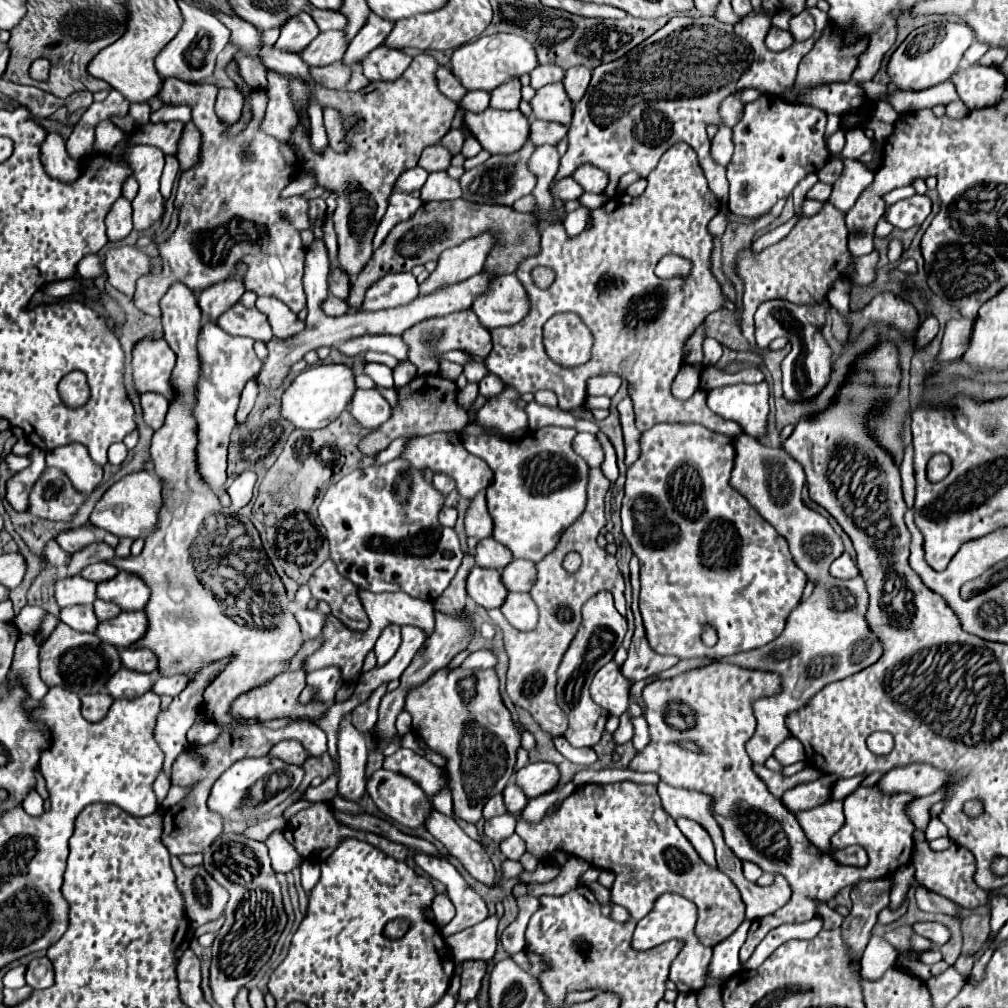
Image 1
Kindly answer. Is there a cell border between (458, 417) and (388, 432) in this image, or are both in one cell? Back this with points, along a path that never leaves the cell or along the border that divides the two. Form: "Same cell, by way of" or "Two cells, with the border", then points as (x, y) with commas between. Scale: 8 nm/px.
Same cell, by way of (417, 429)

